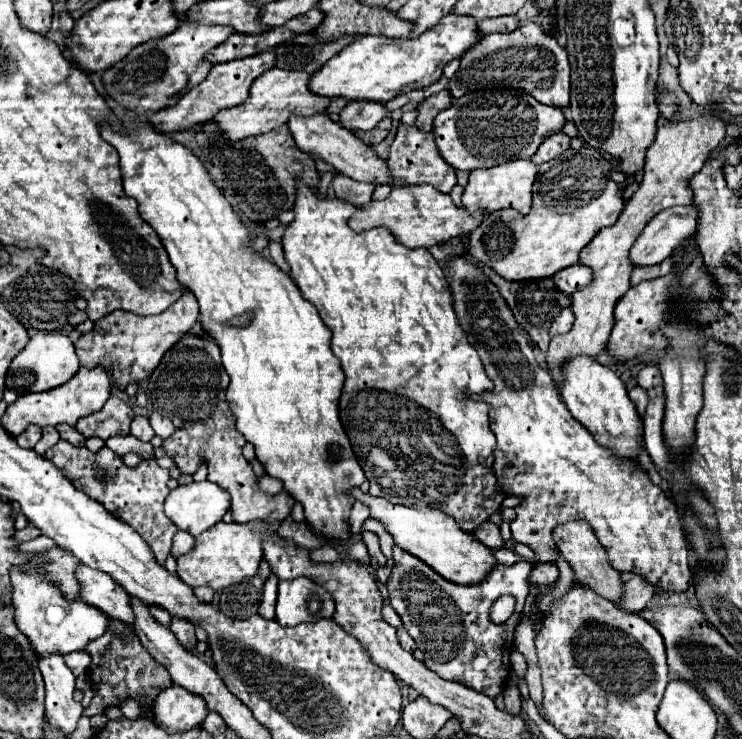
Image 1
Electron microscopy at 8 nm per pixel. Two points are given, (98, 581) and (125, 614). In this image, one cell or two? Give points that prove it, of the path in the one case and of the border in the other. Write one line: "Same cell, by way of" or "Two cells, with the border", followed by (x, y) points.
Same cell, by way of (119, 607)

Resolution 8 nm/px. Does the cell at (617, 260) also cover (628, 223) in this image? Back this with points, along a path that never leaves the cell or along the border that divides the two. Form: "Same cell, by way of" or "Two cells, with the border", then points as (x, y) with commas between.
Same cell, by way of (622, 242)

